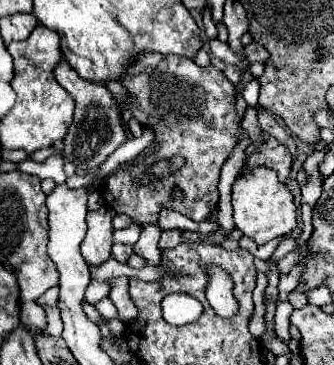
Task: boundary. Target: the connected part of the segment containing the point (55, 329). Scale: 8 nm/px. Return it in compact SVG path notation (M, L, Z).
M43 308L45 314L47 314L47 332L51 336L61 336L61 330L63 330L63 324L61 324L61 316L59 316L59 310L57 308Z

